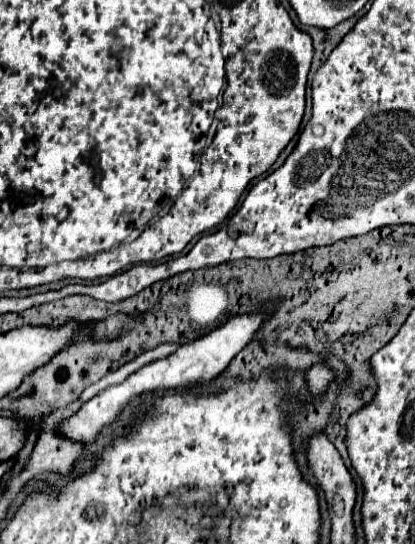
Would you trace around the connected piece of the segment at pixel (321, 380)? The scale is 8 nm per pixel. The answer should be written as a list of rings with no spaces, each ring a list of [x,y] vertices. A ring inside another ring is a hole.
[[[313,365],[313,369],[307,373],[307,381],[309,381],[309,389],[313,395],[321,395],[327,387],[327,383],[331,381],[333,373],[329,371],[327,365]]]

